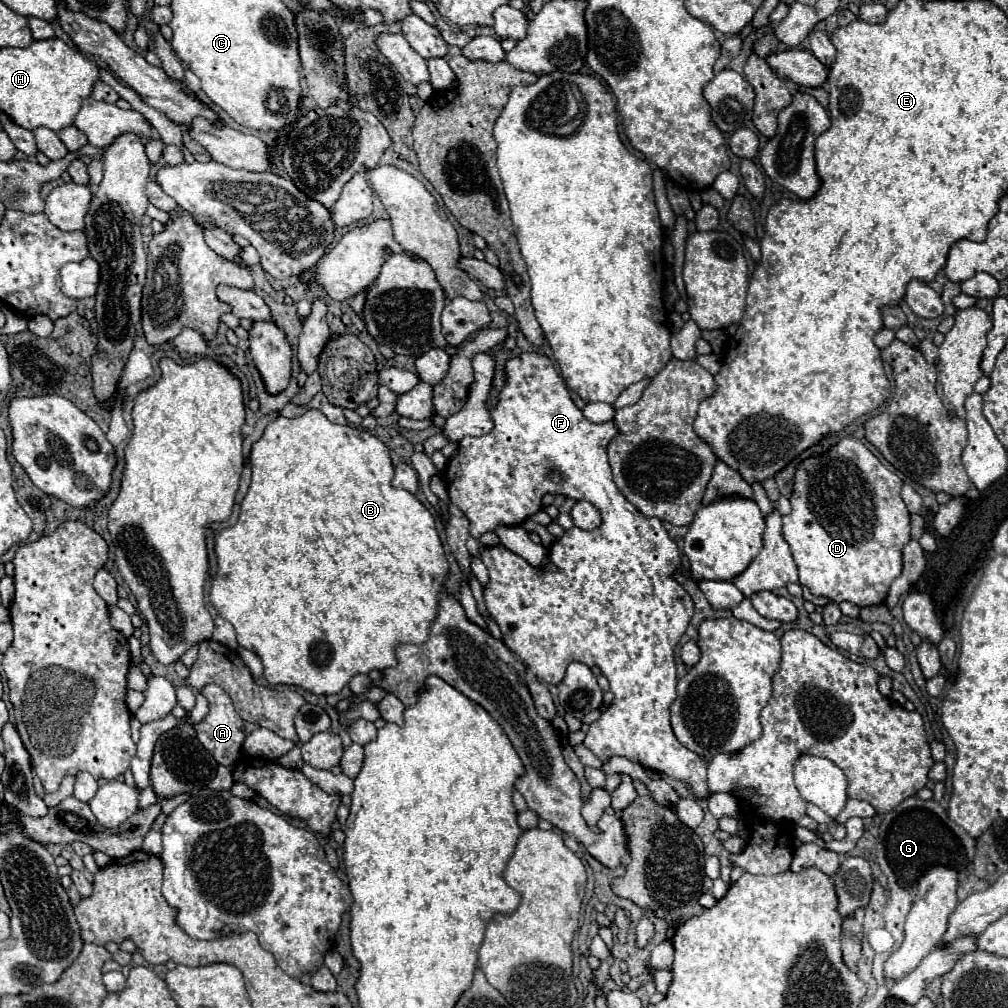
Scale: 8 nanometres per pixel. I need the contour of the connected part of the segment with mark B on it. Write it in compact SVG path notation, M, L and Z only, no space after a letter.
M309 410L299 418L277 418L273 420L261 440L251 450L251 486L241 502L241 514L235 526L221 530L215 536L217 554L217 576L213 580L209 600L213 608L235 626L239 646L255 652L265 668L265 678L270 686L286 684L299 686L311 694L339 694L343 686L355 674L369 674L371 670L385 670L397 664L395 646L401 642L423 644L429 638L431 622L437 616L439 596L449 574L449 562L445 556L433 514L407 490L393 488L393 463L387 446L371 432L355 426L339 426L327 420L319 410Z

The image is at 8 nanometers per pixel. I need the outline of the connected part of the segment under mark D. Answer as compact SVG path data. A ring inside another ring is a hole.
M847 436L843 438L839 444L835 444L829 452L821 454L821 456L813 456L813 458L807 458L803 460L799 466L797 466L797 472L795 472L795 486L793 486L793 494L791 494L791 514L783 516L783 538L785 542L789 544L791 548L791 554L793 554L793 560L797 564L797 570L799 570L799 582L803 586L807 586L811 590L813 596L823 596L823 598L829 598L833 602L851 602L855 606L877 606L877 604L883 604L885 598L887 598L887 592L889 592L889 586L891 582L901 576L901 552L903 552L903 546L911 540L909 532L911 532L911 518L909 518L909 510L905 506L905 502L901 500L901 478L895 476L893 472L889 472L881 462L879 458L875 458L871 454L869 448L865 448L857 438L853 436Z

